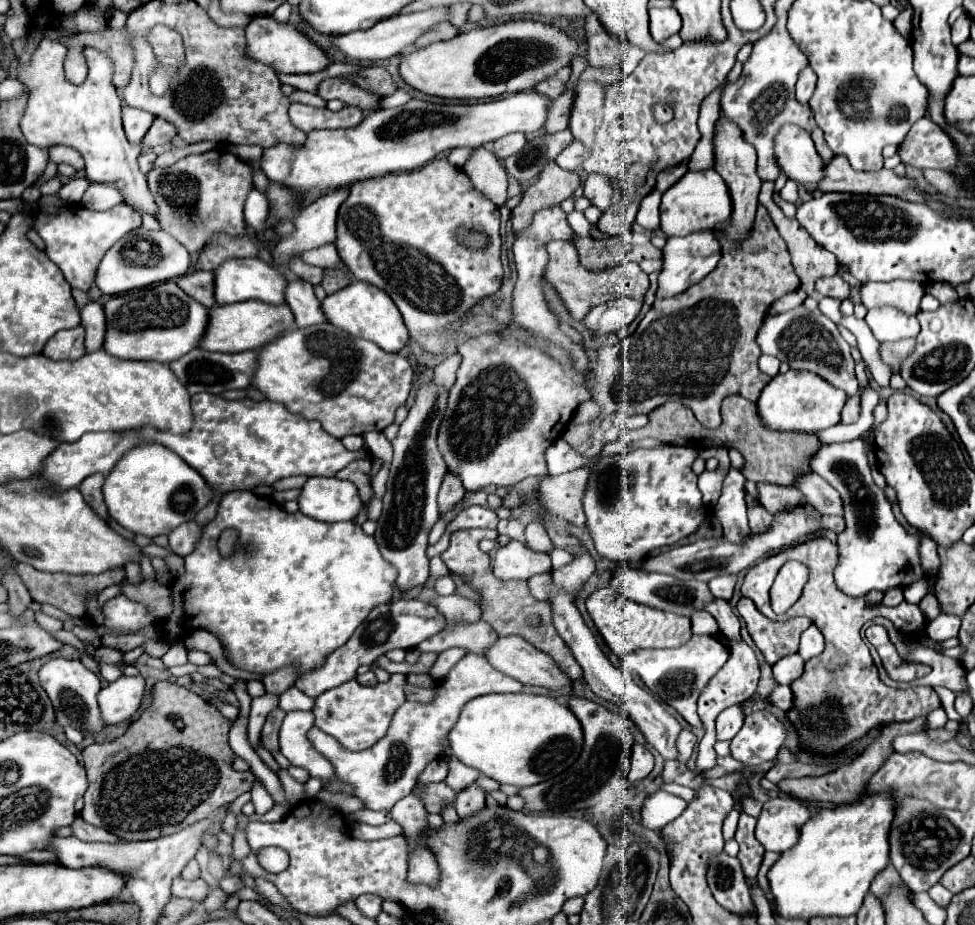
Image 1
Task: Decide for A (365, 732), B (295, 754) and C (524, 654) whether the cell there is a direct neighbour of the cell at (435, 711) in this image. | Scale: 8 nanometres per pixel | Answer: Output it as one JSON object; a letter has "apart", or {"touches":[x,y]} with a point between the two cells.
{"A":{"touches":[362,749]},"B":{"touches":[328,760]},"C":{"touches":[501,671]}}

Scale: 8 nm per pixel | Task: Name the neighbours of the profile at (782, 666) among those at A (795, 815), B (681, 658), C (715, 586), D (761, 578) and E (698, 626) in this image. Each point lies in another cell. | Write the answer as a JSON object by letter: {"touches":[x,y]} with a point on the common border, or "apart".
{"A":"apart","B":"apart","C":"apart","D":{"touches":[800,675]},"E":"apart"}

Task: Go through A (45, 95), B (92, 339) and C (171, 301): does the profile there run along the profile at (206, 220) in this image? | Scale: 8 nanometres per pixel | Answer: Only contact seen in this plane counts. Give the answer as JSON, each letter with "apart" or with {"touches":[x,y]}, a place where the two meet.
{"A":{"touches":[152,195]},"B":"apart","C":"apart"}

